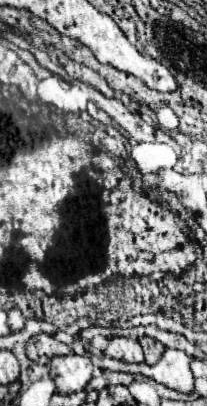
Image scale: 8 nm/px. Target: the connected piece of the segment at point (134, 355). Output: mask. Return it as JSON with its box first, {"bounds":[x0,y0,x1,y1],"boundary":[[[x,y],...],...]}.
{"bounds":[104,337,142,363],"boundary":[[[110,337],[108,347],[104,351],[112,359],[120,359],[126,363],[142,363],[142,347],[136,337]]]}

